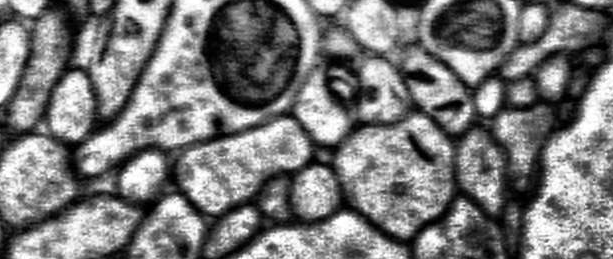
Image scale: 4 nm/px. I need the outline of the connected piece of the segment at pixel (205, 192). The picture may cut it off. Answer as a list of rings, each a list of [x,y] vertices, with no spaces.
[[[282,118],[272,120],[271,123],[255,130],[227,134],[205,144],[197,144],[194,148],[186,148],[176,157],[177,164],[175,160],[175,180],[177,176],[177,184],[181,187],[178,188],[180,195],[206,218],[220,218],[232,212],[234,208],[248,205],[260,193],[262,186],[274,176],[296,174],[314,163],[313,144],[305,132],[308,131],[298,124],[296,119]]]

